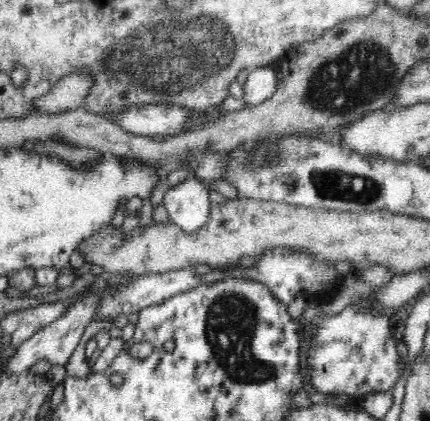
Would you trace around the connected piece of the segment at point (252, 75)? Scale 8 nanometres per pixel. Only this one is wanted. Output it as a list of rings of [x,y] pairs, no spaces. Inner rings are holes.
[[[262,66],[260,69],[249,71],[246,76],[247,79],[243,85],[243,99],[247,108],[258,106],[274,96],[277,88],[275,68]]]

